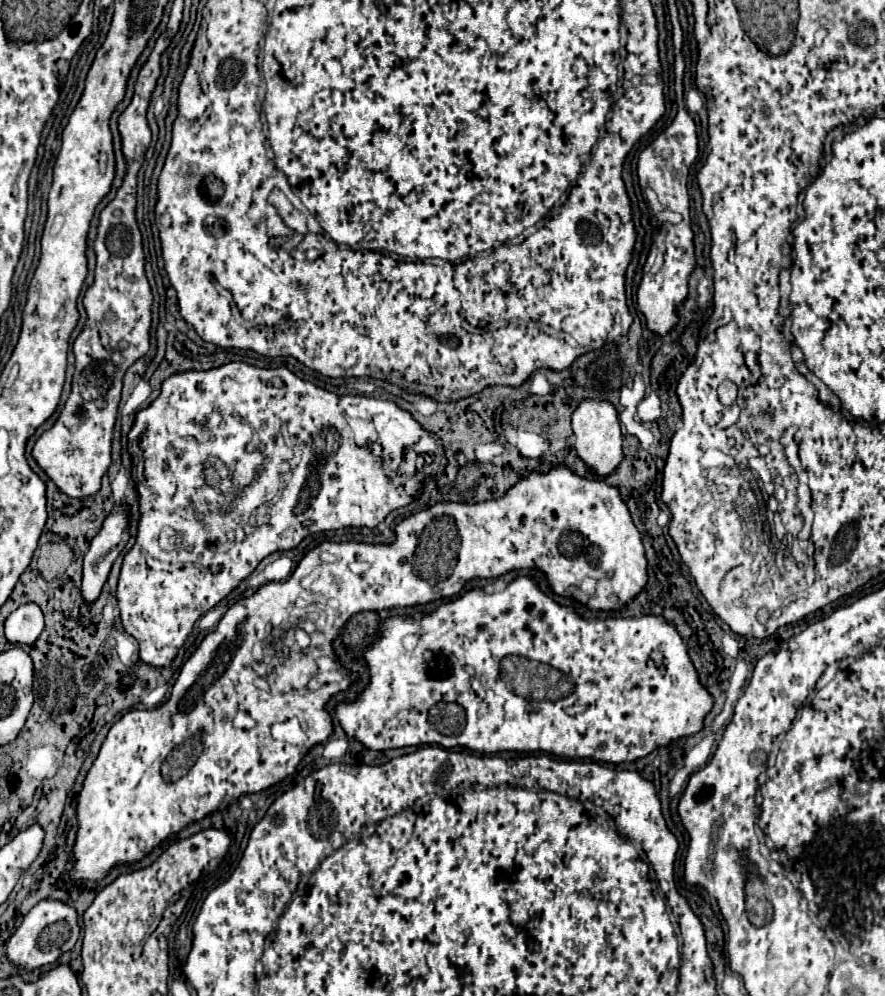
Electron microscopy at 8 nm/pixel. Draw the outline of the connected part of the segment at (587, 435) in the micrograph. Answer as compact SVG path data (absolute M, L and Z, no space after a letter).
M582 400L578 408L572 414L572 430L576 436L574 448L578 456L598 474L598 476L608 476L610 472L616 470L616 466L622 462L622 432L620 432L620 422L618 422L618 412L608 400Z

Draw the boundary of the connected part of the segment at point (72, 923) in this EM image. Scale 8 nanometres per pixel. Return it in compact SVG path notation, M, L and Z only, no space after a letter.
M46 898L26 914L22 926L8 940L8 958L16 966L22 966L28 970L42 968L46 964L56 962L60 954L68 952L76 944L78 936L80 936L80 926L78 926L76 910L62 900Z

